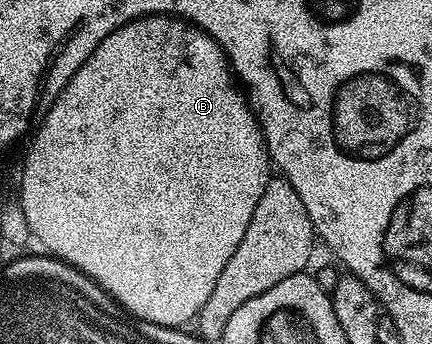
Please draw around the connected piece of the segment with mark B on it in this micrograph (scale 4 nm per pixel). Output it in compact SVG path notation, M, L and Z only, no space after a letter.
M140 16L138 20L129 20L107 34L87 62L75 70L59 98L55 98L49 107L49 113L37 125L28 144L29 153L25 156L25 169L21 172L19 207L27 218L32 239L38 240L46 253L73 265L100 284L108 295L110 292L117 296L118 302L139 319L168 328L188 325L196 318L199 306L203 306L211 290L215 290L215 282L219 274L223 274L223 266L227 266L231 254L235 254L251 222L251 214L255 214L255 206L259 206L259 198L263 198L263 190L271 179L271 161L265 149L261 123L233 75L225 51L203 29L192 27L188 20L176 16Z

